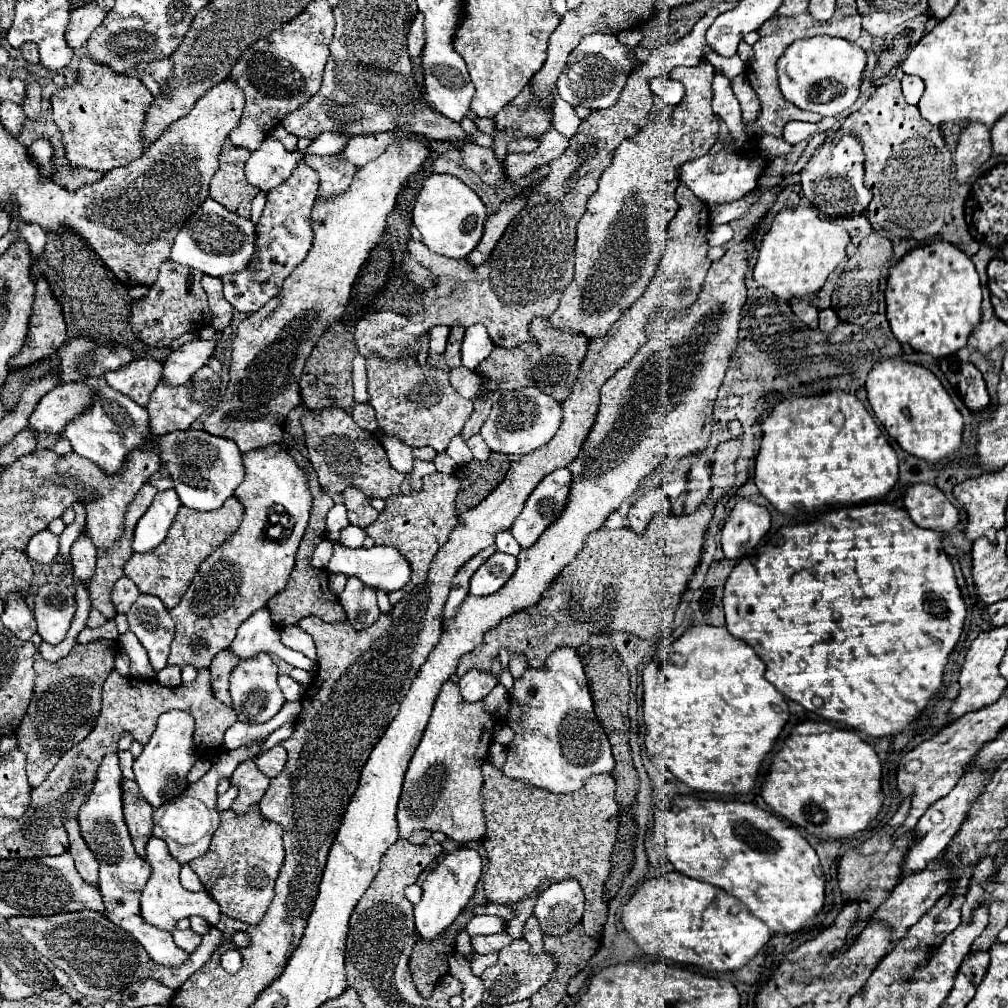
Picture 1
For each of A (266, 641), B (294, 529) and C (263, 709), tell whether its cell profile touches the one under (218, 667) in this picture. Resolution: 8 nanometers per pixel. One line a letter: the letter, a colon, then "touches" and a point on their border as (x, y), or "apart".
A: touches (234, 654)
B: touches (216, 655)
C: touches (229, 684)

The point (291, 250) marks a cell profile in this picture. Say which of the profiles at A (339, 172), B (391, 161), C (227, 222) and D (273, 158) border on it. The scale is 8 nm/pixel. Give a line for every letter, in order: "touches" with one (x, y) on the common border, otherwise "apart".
A: touches (315, 173)
B: touches (296, 265)
C: touches (233, 272)
D: touches (286, 179)

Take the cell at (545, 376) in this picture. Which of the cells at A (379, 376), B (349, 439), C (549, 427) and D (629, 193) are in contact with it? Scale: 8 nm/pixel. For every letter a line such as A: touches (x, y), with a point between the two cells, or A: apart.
A: touches (469, 418)
B: apart
C: touches (514, 389)
D: touches (566, 331)

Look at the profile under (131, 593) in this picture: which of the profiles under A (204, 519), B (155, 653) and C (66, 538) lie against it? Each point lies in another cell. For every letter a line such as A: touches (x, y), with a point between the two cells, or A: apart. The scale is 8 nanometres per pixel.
A: touches (133, 582)
B: touches (133, 603)
C: apart

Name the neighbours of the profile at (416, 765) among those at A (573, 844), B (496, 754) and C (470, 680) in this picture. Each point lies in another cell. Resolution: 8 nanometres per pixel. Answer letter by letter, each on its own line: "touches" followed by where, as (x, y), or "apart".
A: touches (481, 802)
B: touches (487, 751)
C: touches (461, 694)

